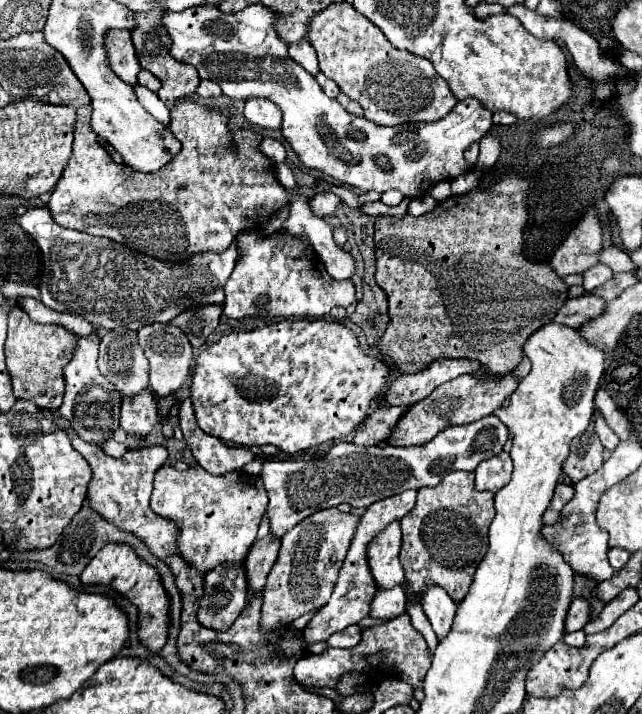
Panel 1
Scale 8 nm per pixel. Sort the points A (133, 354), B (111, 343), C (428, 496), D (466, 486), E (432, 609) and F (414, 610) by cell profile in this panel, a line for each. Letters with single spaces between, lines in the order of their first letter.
A B
C D
E
F

